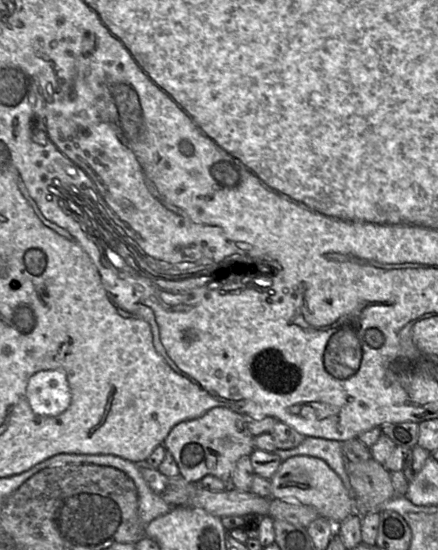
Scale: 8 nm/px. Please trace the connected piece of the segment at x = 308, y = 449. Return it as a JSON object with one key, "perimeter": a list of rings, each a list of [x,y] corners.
{"perimeter":[[[306,437],[303,442],[292,449],[276,449],[277,454],[283,461],[295,456],[310,456],[324,460],[330,468],[340,477],[343,485],[356,500],[350,479],[345,470],[345,459],[341,452],[341,442],[318,437]]]}

